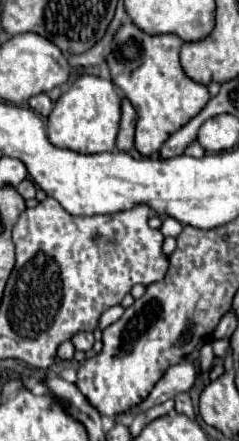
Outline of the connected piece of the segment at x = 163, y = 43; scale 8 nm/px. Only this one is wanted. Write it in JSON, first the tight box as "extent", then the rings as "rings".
{"extent":[106,23,210,157],"rings":[[[126,23],[116,31],[114,47],[106,57],[112,81],[124,91],[138,113],[136,149],[142,157],[158,153],[168,135],[184,127],[210,101],[208,89],[200,83],[194,83],[180,67],[178,53],[182,43],[184,41],[176,35],[150,37],[134,23]]]}

